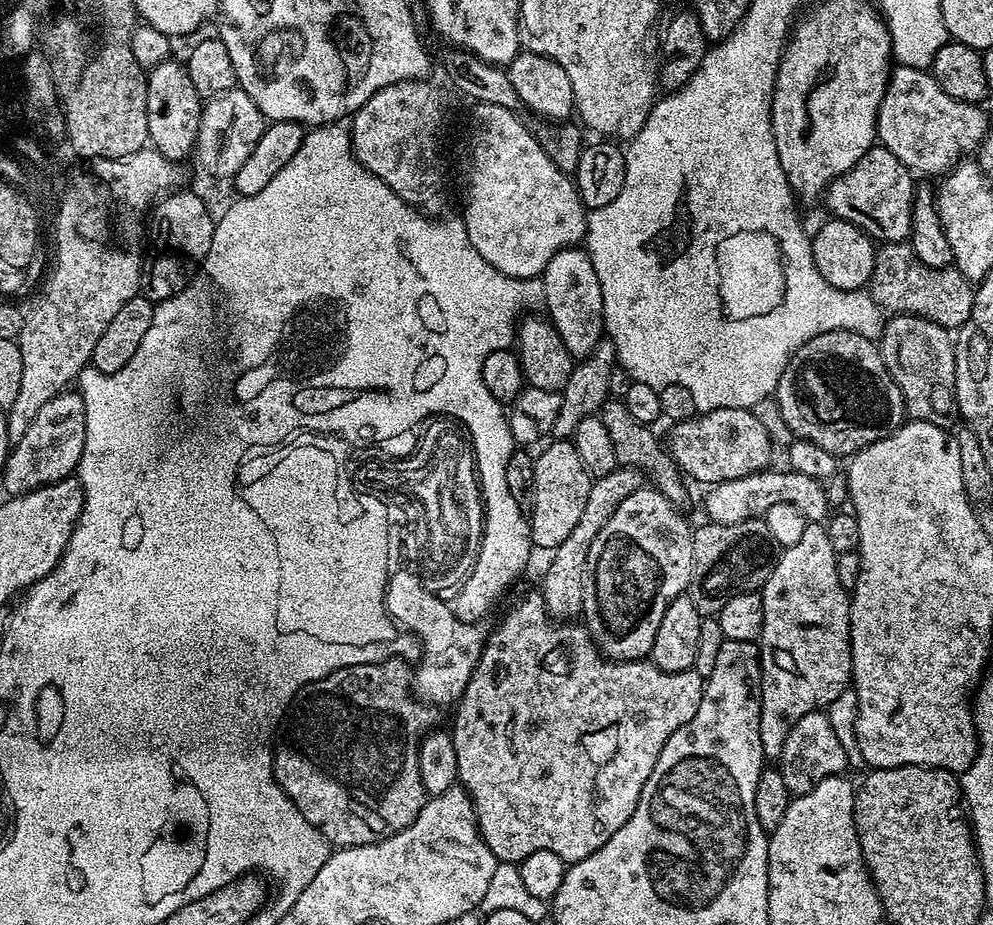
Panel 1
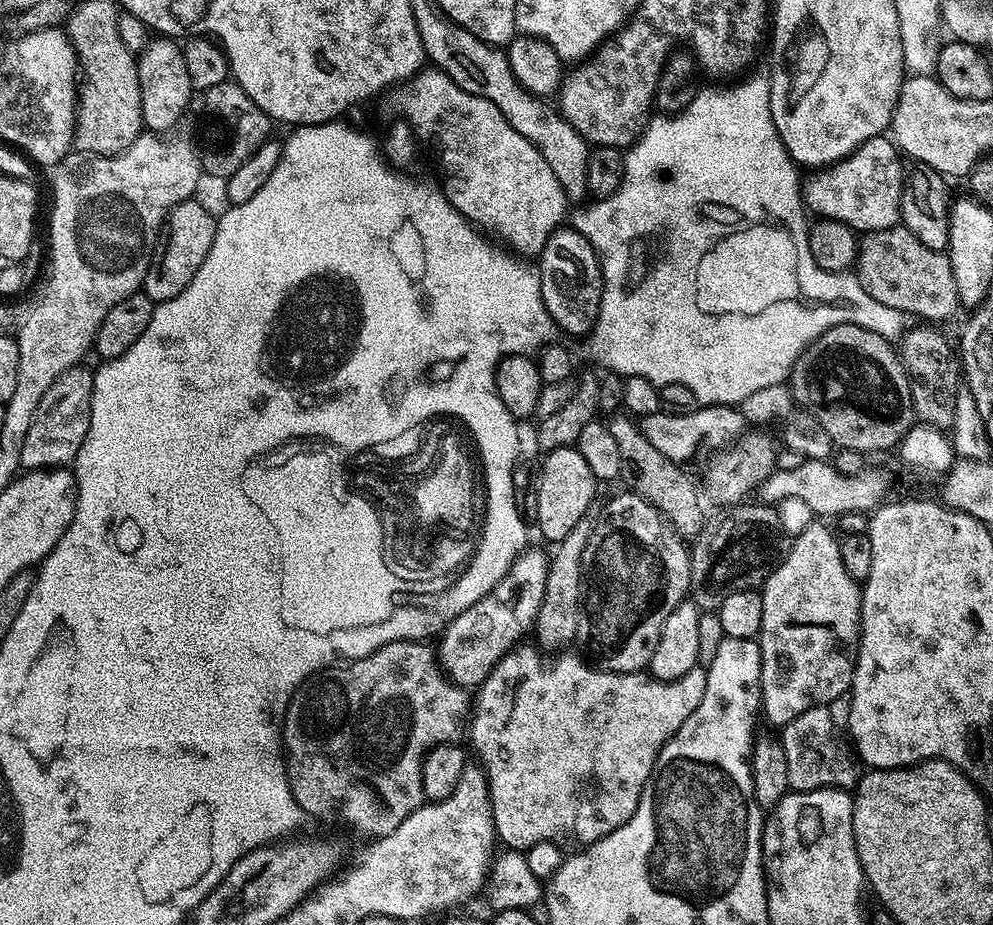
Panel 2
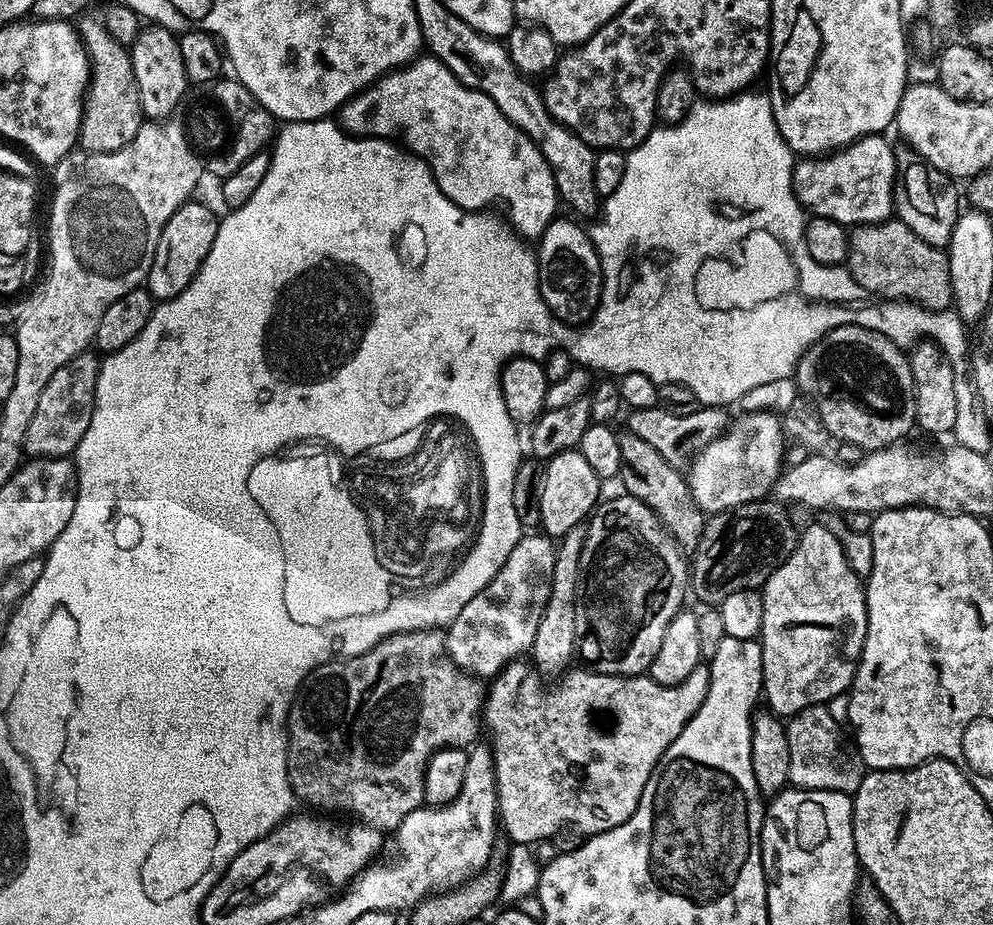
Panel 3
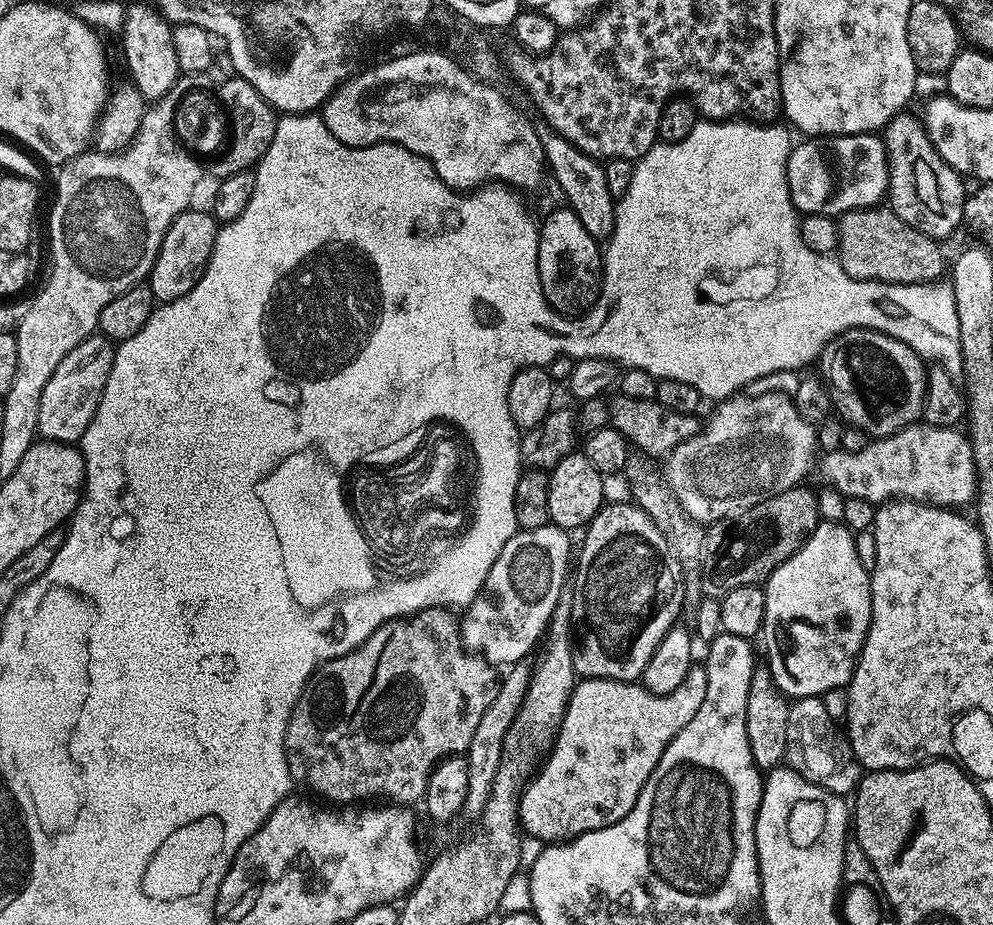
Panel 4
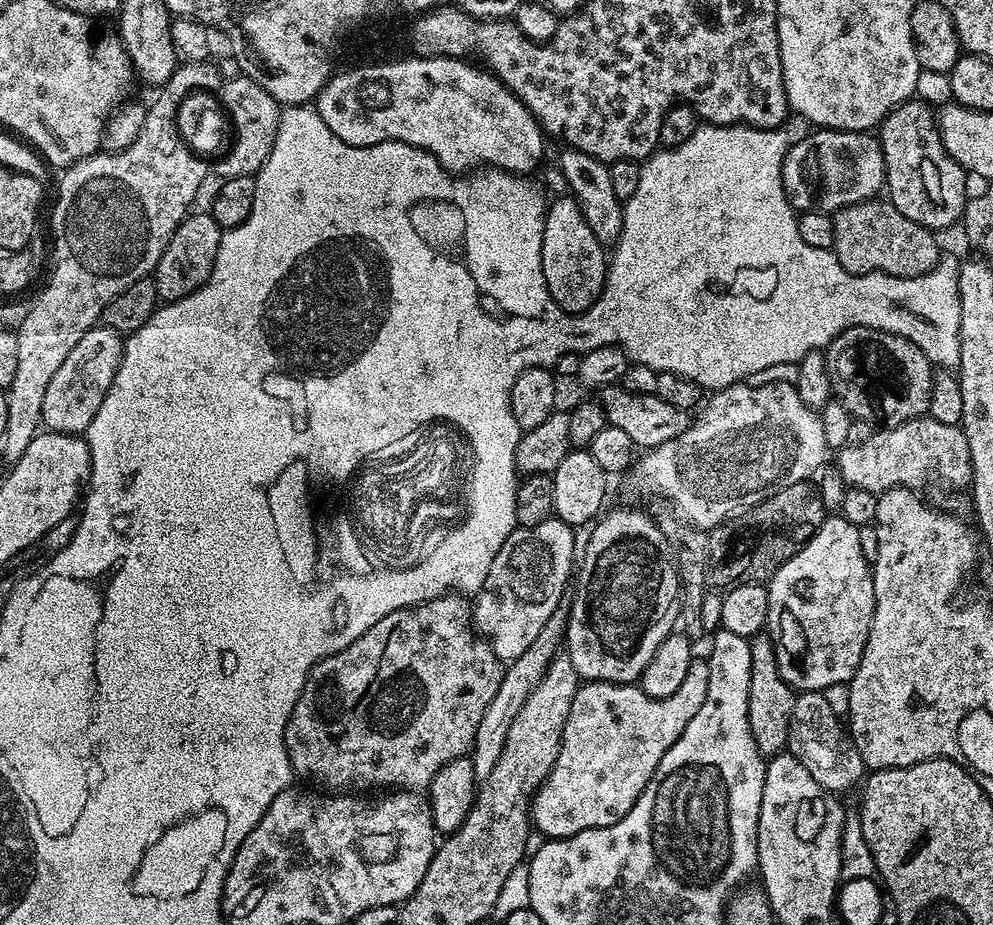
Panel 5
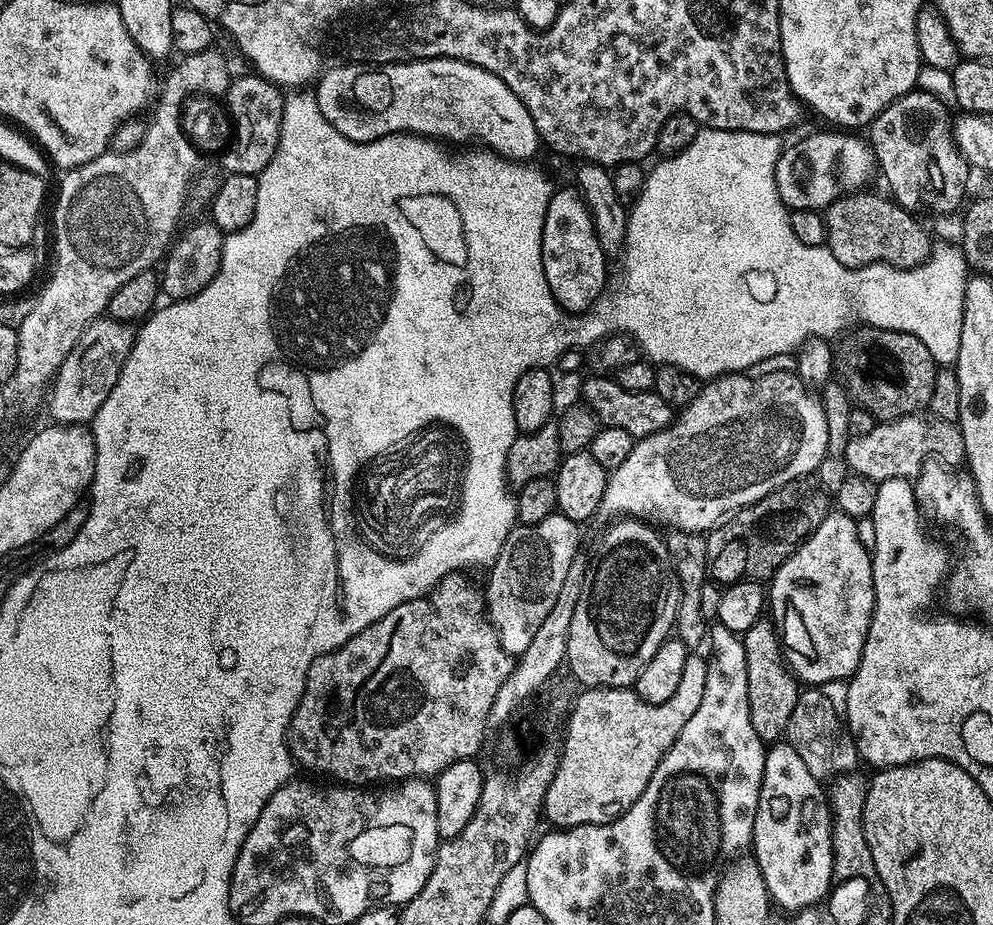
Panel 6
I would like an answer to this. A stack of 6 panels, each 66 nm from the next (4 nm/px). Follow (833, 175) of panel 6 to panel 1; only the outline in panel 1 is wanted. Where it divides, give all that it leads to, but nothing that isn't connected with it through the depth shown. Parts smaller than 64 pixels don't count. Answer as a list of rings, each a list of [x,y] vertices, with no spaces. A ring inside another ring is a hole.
[[[875,144],[851,170],[832,181],[824,195],[824,202],[835,219],[860,226],[873,239],[885,243],[903,243],[912,231],[915,185],[911,169],[883,145]]]

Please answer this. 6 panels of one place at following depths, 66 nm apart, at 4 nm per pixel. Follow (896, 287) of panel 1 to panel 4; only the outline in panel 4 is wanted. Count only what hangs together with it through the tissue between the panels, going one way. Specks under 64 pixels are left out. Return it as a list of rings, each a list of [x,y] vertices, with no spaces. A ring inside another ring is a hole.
[[[877,206],[866,209],[856,209],[847,212],[839,217],[840,226],[840,247],[838,249],[838,259],[842,270],[850,274],[850,278],[855,280],[877,280],[883,284],[931,284],[939,281],[940,276],[945,275],[944,252],[941,241],[933,236],[922,234],[914,226],[902,222],[898,214],[892,212],[891,207]]]

